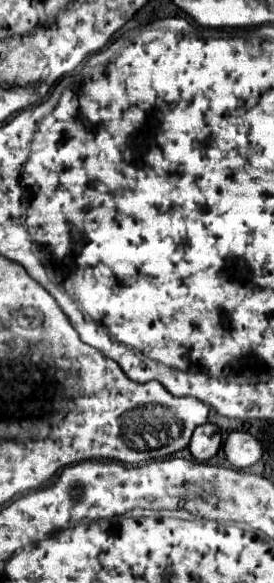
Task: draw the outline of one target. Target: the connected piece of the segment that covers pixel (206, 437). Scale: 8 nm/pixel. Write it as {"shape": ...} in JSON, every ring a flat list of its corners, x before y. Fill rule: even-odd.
{"shape":[[204,423,194,429,194,435,190,439,188,449,192,451,196,461,208,461,218,453,220,443,222,443,220,429,212,423]]}

